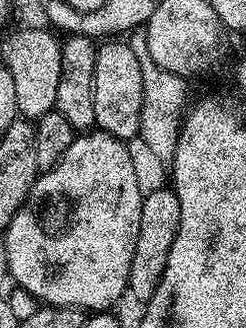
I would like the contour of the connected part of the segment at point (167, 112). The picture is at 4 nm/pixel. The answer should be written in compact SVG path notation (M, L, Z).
M137 27L131 30L127 36L127 41L131 52L139 60L140 71L143 74L143 106L140 110L140 132L144 142L152 149L153 153L163 161L172 163L175 148L178 146L178 134L181 131L181 123L184 119L187 105L186 79L175 76L174 73L167 72L166 69L159 68L147 52L147 38L144 27Z

